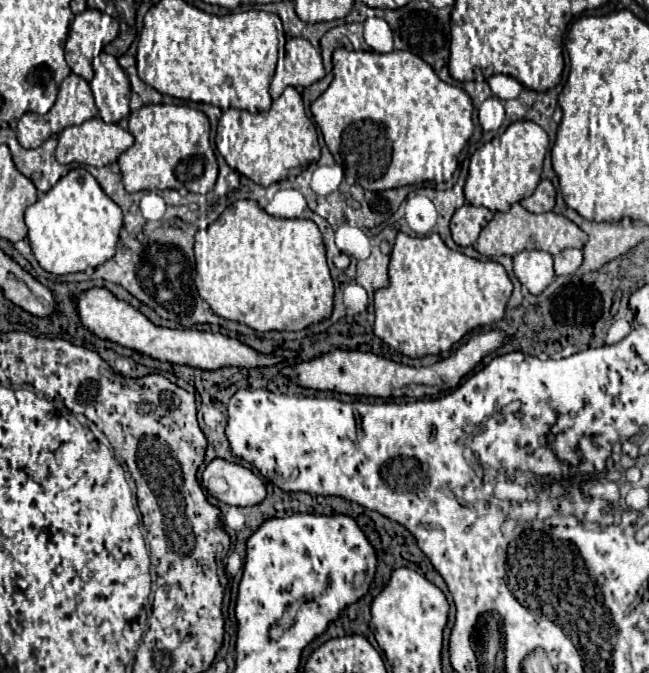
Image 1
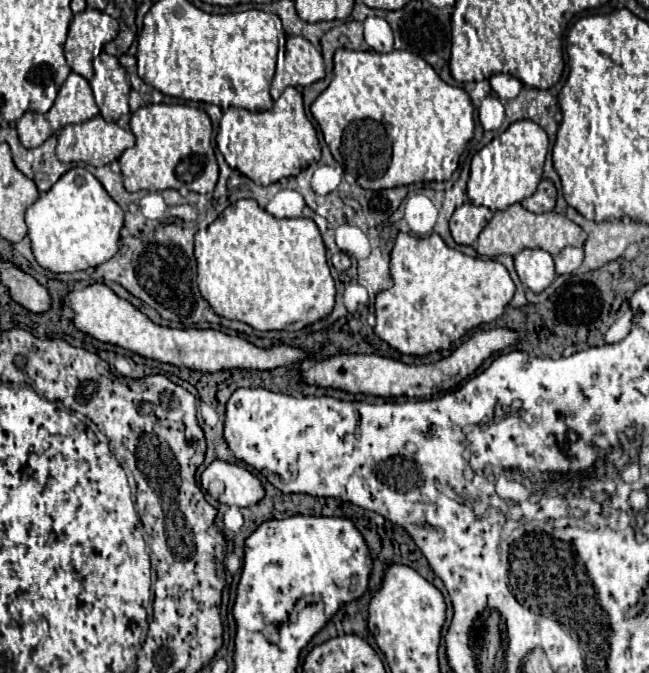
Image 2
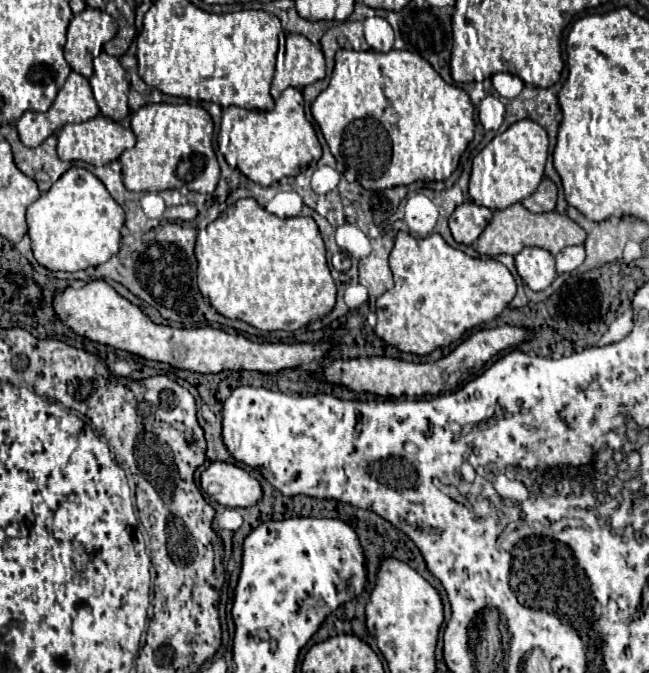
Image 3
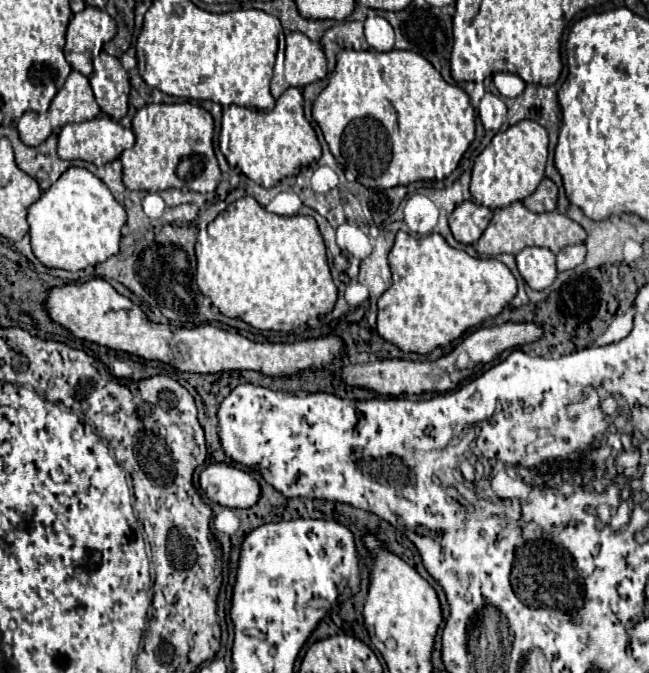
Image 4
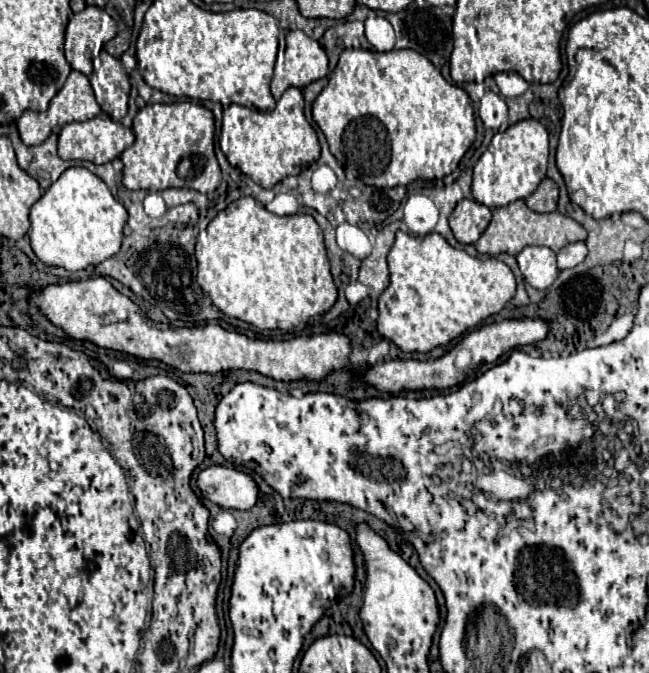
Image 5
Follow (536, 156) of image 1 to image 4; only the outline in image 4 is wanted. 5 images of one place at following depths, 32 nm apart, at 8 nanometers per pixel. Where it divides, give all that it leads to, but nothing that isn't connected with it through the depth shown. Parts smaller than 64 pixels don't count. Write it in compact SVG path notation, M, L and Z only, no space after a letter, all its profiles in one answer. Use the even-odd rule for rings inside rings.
M520 120L508 130L496 134L492 142L474 160L470 182L470 194L474 202L490 210L496 210L528 198L544 178L546 158L548 158L548 134L534 120Z

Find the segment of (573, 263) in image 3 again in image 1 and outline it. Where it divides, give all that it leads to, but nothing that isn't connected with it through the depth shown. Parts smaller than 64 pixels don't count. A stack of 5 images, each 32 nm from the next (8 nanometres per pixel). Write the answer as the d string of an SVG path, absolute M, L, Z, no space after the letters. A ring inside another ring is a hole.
M568 248L554 256L554 272L558 276L568 276L568 274L576 272L580 268L580 264L582 264L582 250Z

